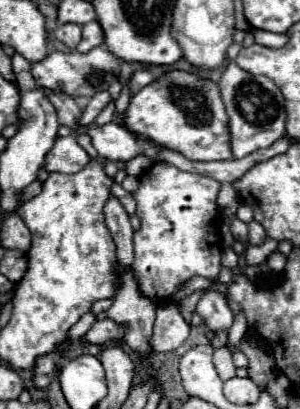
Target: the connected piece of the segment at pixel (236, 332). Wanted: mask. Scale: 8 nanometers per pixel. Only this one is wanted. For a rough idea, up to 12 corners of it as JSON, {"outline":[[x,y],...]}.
{"outline":[[235,313],[227,347],[239,347],[247,333],[245,313]]}

